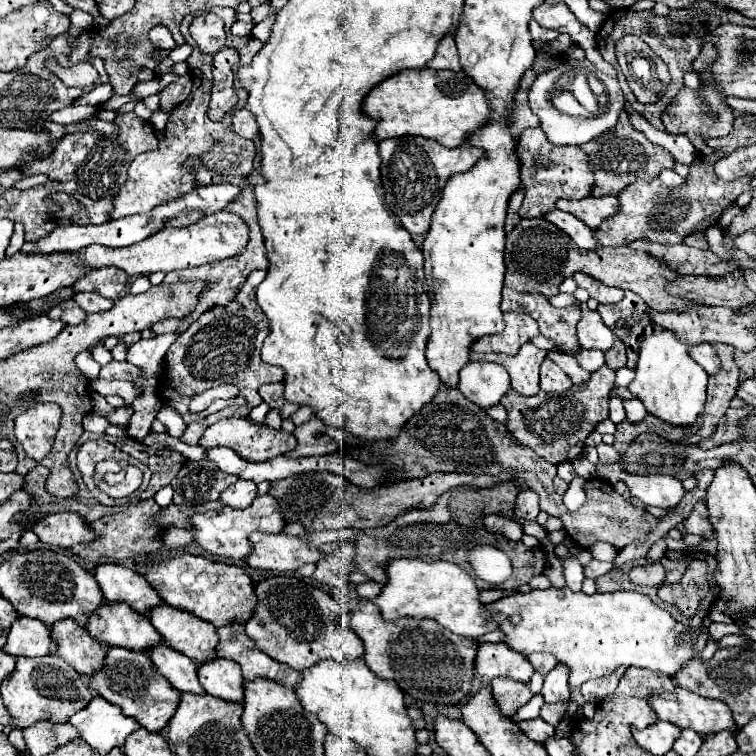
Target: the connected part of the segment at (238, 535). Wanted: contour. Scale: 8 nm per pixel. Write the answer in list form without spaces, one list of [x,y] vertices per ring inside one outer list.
[[[270,495],[256,497],[254,503],[246,509],[222,507],[218,511],[206,511],[190,517],[190,529],[192,529],[194,541],[204,549],[204,553],[212,557],[228,557],[228,559],[244,559],[244,555],[248,555],[248,551],[252,549],[252,545],[248,543],[248,535],[252,531],[280,533],[284,525],[286,523],[282,521],[280,505]]]

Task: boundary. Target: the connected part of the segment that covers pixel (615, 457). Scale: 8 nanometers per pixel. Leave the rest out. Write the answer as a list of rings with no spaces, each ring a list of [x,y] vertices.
[[[600,443],[596,449],[598,449],[598,455],[600,455],[600,463],[618,463],[620,461],[620,455],[616,453],[616,449],[612,445]]]

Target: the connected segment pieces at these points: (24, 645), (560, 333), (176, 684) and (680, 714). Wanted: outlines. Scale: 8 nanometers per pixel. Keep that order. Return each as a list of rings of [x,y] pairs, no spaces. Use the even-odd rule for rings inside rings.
[[[20,617],[12,625],[4,651],[14,657],[44,657],[56,653],[56,643],[44,623],[38,619]]]
[[[514,289],[502,291],[502,311],[524,311],[538,321],[540,333],[552,339],[560,351],[576,353],[580,345],[576,343],[576,323],[580,321],[582,311],[578,307],[558,309],[540,293],[520,293]]]
[[[160,643],[160,647],[156,647],[156,651],[148,651],[148,655],[150,655],[152,663],[156,665],[158,673],[164,675],[176,691],[204,695],[204,689],[196,677],[198,665],[192,659],[180,655],[178,651],[172,651],[166,643]]]
[[[676,689],[674,693],[652,693],[648,701],[650,701],[652,709],[658,713],[658,717],[662,721],[674,723],[680,729],[692,729],[702,737],[714,735],[714,733],[720,733],[720,731],[732,731],[732,733],[738,731],[738,727],[736,727],[736,723],[732,719],[732,713],[728,711],[728,707],[724,703],[694,695],[692,691]]]

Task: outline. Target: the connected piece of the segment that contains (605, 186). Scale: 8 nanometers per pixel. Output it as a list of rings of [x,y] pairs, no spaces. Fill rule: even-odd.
[[[626,111],[620,113],[620,119],[612,131],[606,131],[604,135],[580,145],[580,149],[588,155],[588,163],[594,171],[594,185],[590,193],[592,197],[618,195],[624,187],[628,187],[628,183],[634,183],[636,179],[656,179],[662,169],[674,167],[672,155],[636,131],[628,121]]]

